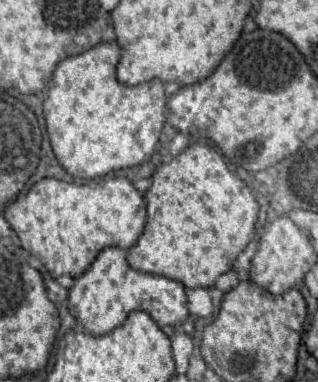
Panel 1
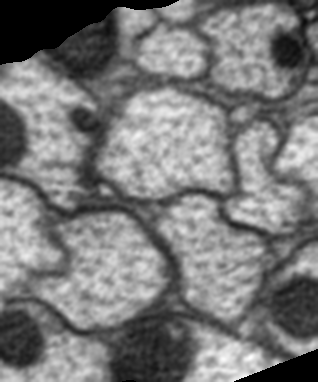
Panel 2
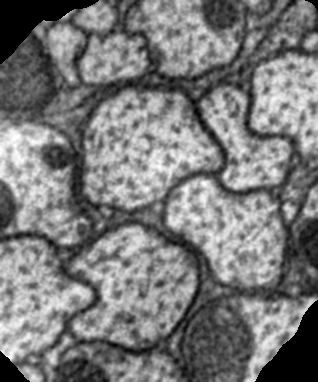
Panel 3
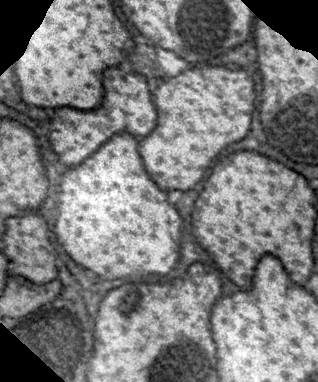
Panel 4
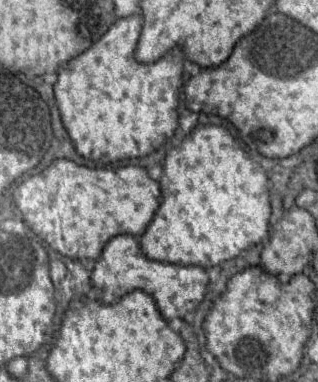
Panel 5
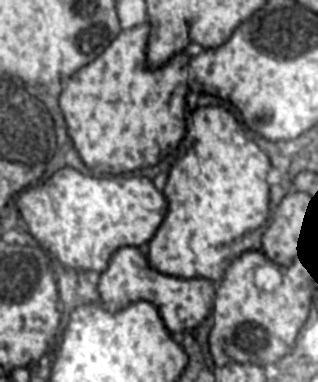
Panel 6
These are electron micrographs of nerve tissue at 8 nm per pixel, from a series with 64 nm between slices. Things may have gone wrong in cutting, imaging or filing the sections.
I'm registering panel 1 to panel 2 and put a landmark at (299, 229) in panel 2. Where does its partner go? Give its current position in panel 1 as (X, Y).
(73, 308)

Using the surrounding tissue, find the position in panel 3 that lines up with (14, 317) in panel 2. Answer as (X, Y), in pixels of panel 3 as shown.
(75, 364)

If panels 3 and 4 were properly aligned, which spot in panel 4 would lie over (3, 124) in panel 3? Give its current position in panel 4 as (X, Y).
(100, 350)

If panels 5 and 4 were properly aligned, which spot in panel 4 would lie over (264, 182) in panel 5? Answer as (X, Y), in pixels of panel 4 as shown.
(95, 275)

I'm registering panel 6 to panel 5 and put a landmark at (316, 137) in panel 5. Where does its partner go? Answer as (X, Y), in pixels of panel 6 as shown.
(314, 123)

